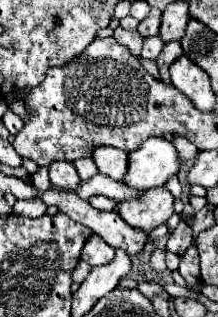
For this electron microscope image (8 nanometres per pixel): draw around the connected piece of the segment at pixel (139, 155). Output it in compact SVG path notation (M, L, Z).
M150 137L142 147L130 153L130 167L124 181L134 189L162 187L180 171L178 151L164 137Z

